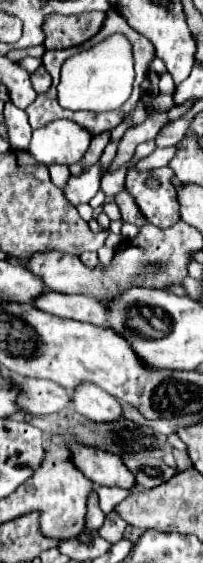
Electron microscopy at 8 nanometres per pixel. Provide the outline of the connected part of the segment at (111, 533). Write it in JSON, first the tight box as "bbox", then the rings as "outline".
{"bbox":[91,513,128,543],"outline":[[[108,513],[104,525],[98,529],[96,535],[92,535],[91,540],[94,540],[96,537],[104,537],[104,539],[108,539],[110,543],[116,543],[116,541],[122,539],[122,533],[124,533],[126,527],[128,527],[128,525],[126,525],[116,513]]]}

